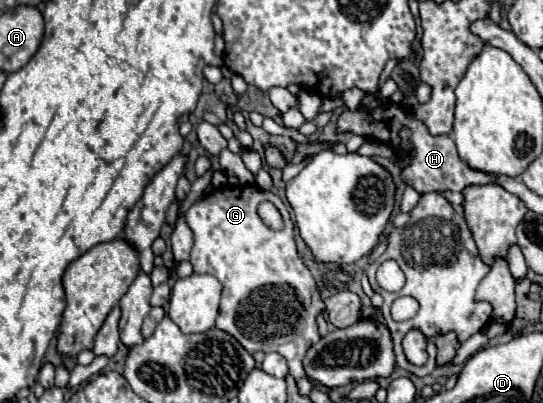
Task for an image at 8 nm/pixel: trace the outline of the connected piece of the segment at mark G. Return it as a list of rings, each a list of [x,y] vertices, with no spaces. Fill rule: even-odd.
[[[253,183],[253,185],[237,185],[237,187],[235,187],[235,185],[223,185],[223,187],[215,189],[213,193],[209,193],[207,197],[199,199],[197,203],[193,203],[193,205],[189,207],[189,211],[187,211],[187,223],[189,223],[191,231],[195,233],[195,245],[193,245],[193,251],[191,251],[193,271],[195,271],[195,273],[209,273],[209,275],[215,275],[215,277],[221,281],[221,285],[223,285],[221,311],[219,311],[219,317],[217,317],[217,327],[219,327],[221,331],[227,331],[229,335],[233,335],[249,353],[255,353],[255,351],[263,351],[263,353],[277,351],[279,345],[285,345],[285,343],[289,343],[289,341],[293,343],[297,337],[301,337],[303,333],[307,333],[307,327],[311,327],[311,325],[313,325],[313,333],[311,333],[313,339],[311,339],[309,343],[313,343],[313,341],[319,339],[319,333],[317,333],[317,315],[319,315],[321,309],[323,309],[323,301],[321,301],[321,297],[319,297],[319,287],[317,287],[317,283],[315,283],[311,271],[303,265],[303,261],[301,261],[299,255],[297,255],[297,247],[295,239],[293,239],[293,227],[295,227],[295,225],[293,225],[293,221],[291,221],[291,215],[289,215],[289,211],[287,211],[287,207],[283,205],[283,201],[281,201],[273,191],[263,191],[263,189],[259,189],[255,183]],[[261,201],[271,201],[271,203],[277,205],[277,209],[281,211],[281,215],[283,215],[283,219],[285,219],[285,229],[283,229],[283,231],[273,231],[273,229],[265,227],[265,223],[261,223],[261,217],[257,215],[257,205],[259,205]]]

